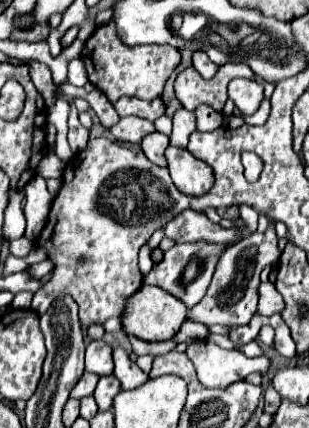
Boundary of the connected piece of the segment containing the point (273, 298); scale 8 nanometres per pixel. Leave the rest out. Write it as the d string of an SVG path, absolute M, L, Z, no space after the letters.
M263 282L259 286L259 314L261 316L271 316L275 312L283 310L283 298L277 292L277 288L271 282Z

